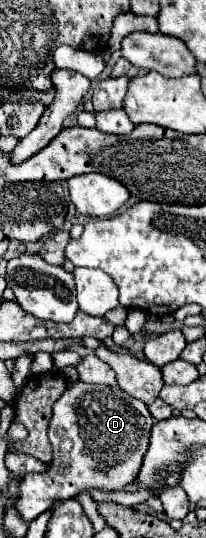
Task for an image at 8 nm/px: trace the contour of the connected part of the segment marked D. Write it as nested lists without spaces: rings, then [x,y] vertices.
[[[72,383],[54,403],[48,437],[54,447],[52,467],[42,474],[29,473],[22,483],[18,513],[32,521],[54,507],[54,501],[70,499],[82,489],[120,491],[134,481],[148,447],[154,417],[146,403],[126,395],[120,387]]]

